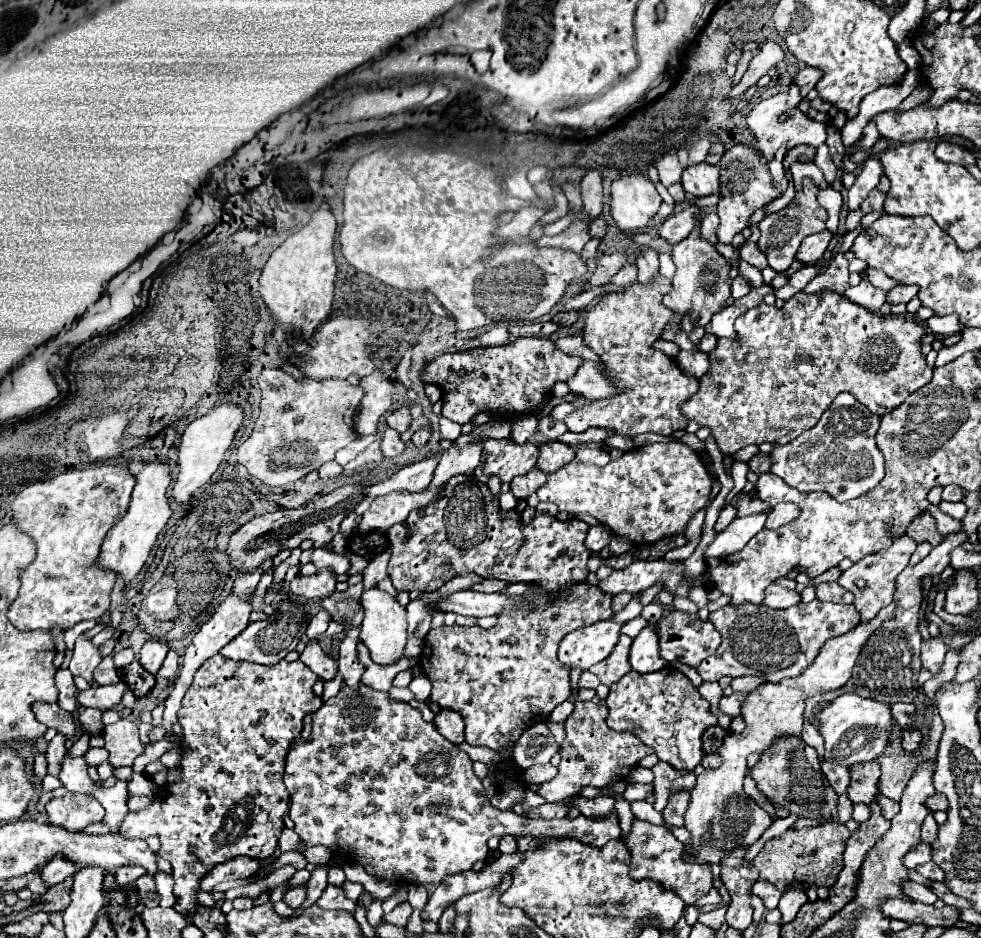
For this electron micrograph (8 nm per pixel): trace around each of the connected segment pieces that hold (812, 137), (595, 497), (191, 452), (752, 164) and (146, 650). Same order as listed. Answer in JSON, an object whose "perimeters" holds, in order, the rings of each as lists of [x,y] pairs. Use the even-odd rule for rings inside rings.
{"perimeters":[[[[776,94],[772,98],[768,98],[768,104],[774,104],[774,106],[754,106],[752,112],[746,116],[746,122],[748,122],[748,128],[754,132],[756,136],[756,146],[758,150],[762,152],[764,160],[770,162],[772,156],[776,154],[776,150],[780,146],[788,146],[788,148],[794,148],[794,146],[800,146],[800,144],[808,144],[808,146],[820,146],[826,142],[826,126],[816,122],[816,120],[810,120],[806,114],[802,114],[798,108],[788,108],[786,106],[786,94]],[[782,114],[790,114],[786,120],[780,120]]],[[[666,442],[666,444],[648,444],[634,448],[622,458],[608,462],[604,468],[582,464],[580,460],[572,460],[564,468],[554,474],[548,474],[548,482],[538,490],[538,498],[542,502],[554,502],[560,512],[580,514],[586,512],[594,516],[598,522],[606,524],[612,534],[626,536],[636,544],[654,544],[662,538],[682,534],[688,520],[704,508],[712,492],[712,480],[706,472],[702,458],[684,442]]],[[[222,404],[216,406],[210,414],[194,420],[184,436],[182,436],[182,444],[180,444],[180,458],[178,458],[178,478],[172,490],[172,496],[178,504],[188,504],[194,496],[194,492],[202,486],[206,486],[206,482],[212,478],[212,474],[218,470],[220,462],[224,460],[226,450],[230,448],[238,426],[242,424],[242,410],[234,404]]],[[[742,144],[732,146],[730,150],[724,152],[718,166],[720,166],[720,196],[722,196],[718,202],[718,216],[720,216],[718,240],[722,244],[730,244],[732,238],[746,228],[750,214],[756,208],[770,204],[774,198],[780,196],[780,192],[772,186],[768,166],[760,162],[760,152],[754,148]]],[[[148,640],[142,650],[140,650],[140,666],[146,668],[150,674],[156,676],[156,672],[160,670],[164,658],[168,654],[168,646],[164,642],[158,642],[158,640]]]]}

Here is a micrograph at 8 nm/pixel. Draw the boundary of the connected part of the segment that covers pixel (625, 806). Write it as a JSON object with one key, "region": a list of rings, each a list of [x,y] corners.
{"region":[[[625,799],[618,800],[615,804],[615,810],[618,812],[622,837],[625,837],[630,832],[631,825],[634,820],[630,803]]]}

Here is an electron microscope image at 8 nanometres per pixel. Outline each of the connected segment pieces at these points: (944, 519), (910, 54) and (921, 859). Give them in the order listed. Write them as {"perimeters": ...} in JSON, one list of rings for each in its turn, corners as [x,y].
{"perimeters":[[[[930,504],[928,512],[930,512],[932,518],[936,520],[936,528],[938,528],[938,532],[940,532],[942,536],[946,536],[946,534],[950,534],[950,532],[958,532],[960,526],[962,526],[958,520],[954,520],[954,518],[950,518],[950,516],[946,516],[946,514],[942,514],[934,504]]],[[[898,46],[900,58],[906,62],[908,68],[918,68],[920,66],[920,54],[912,46]]],[[[922,844],[918,846],[916,850],[910,850],[906,856],[904,856],[904,866],[914,870],[918,864],[924,864],[924,862],[930,862],[932,860],[932,850],[928,844]]]]}

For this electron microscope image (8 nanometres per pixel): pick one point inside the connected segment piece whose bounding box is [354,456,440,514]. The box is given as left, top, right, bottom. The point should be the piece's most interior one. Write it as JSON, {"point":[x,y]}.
{"point":[415,477]}

